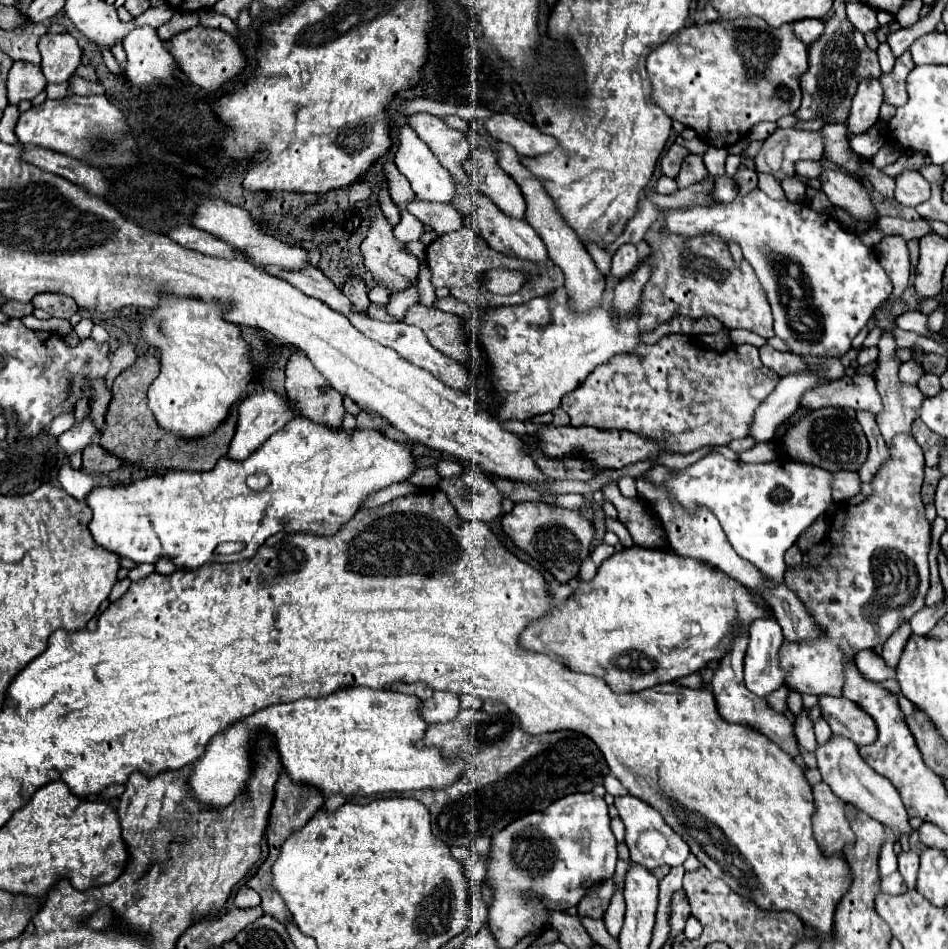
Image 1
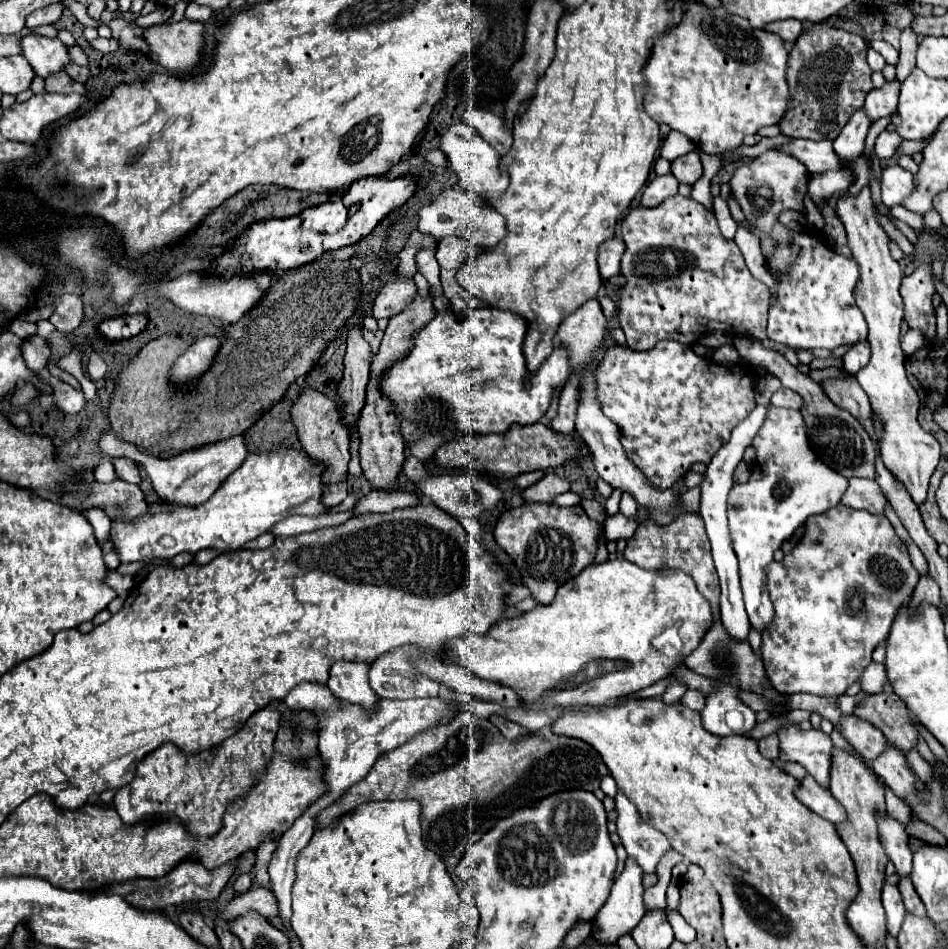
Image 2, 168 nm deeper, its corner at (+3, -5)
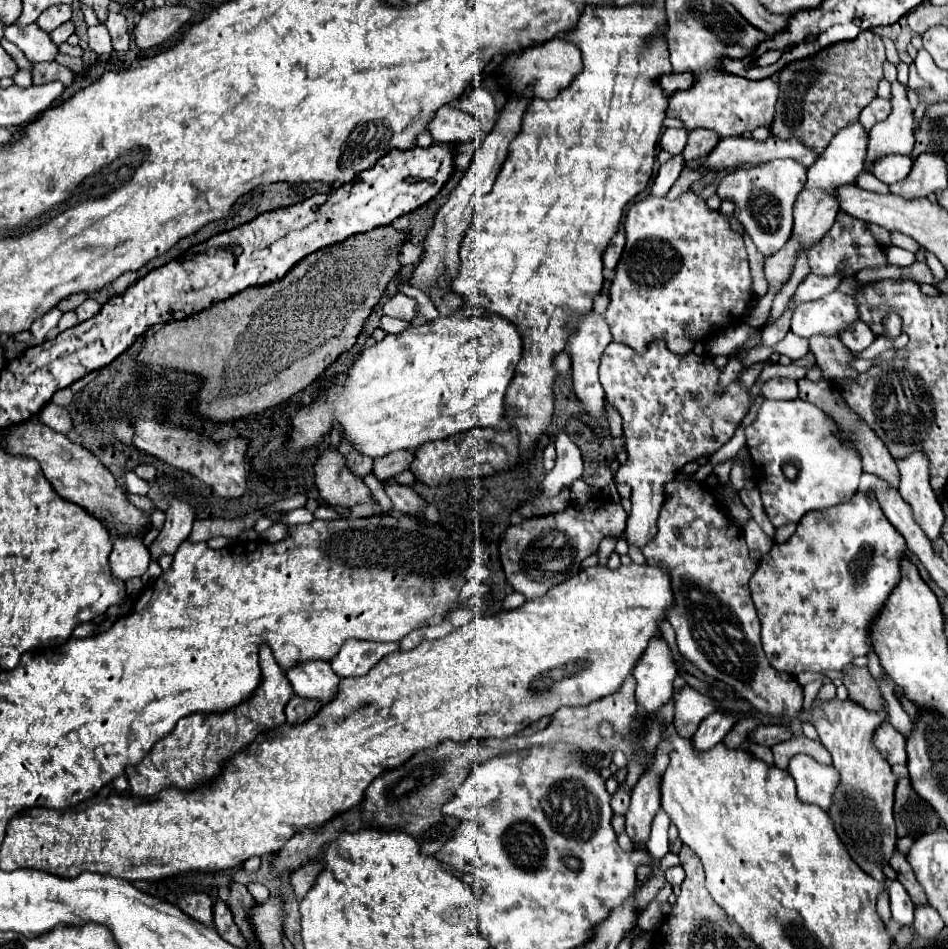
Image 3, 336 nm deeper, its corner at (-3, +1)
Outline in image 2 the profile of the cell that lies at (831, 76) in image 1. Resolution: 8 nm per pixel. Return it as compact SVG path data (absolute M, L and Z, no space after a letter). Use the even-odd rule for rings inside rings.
M816 23L806 31L806 43L804 35L798 37L790 51L790 65L788 65L788 85L790 85L790 101L786 115L780 121L780 131L788 137L804 137L804 139L836 139L840 129L846 125L848 117L864 105L866 95L874 89L872 85L872 69L866 63L866 41L860 43L860 35L848 33L844 29L836 29L824 23Z

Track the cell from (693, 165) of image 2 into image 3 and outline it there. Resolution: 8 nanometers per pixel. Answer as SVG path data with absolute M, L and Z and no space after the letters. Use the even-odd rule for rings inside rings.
M696 129L696 131L690 131L688 133L688 141L686 141L686 147L684 147L684 159L690 161L690 159L696 159L696 157L704 157L708 155L714 145L720 141L718 133L710 131L710 129Z

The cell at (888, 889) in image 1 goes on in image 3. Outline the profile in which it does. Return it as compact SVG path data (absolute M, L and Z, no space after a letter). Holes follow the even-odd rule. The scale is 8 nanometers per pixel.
M892 881L888 885L888 893L891 916L902 925L912 925L914 904L908 893L906 893L906 889L898 881Z

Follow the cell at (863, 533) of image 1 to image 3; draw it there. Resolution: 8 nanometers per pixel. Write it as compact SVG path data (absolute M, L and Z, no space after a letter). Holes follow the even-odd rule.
M858 491L850 501L844 501L842 505L836 505L836 507L830 507L830 509L822 509L822 511L814 511L814 513L808 513L806 517L802 517L802 521L798 523L796 533L786 543L774 545L760 559L760 565L758 565L756 573L750 579L750 595L752 595L754 607L756 607L760 625L762 625L762 647L764 647L764 653L766 653L770 665L776 671L786 671L786 673L796 677L802 671L814 671L814 673L820 673L820 671L826 671L826 669L842 671L842 667L852 663L854 657L866 655L870 651L870 625L872 625L874 617L878 615L878 611L882 609L884 601L888 599L890 591L900 581L900 559L904 555L906 555L904 537L894 529L894 525L890 525L890 521L886 521L878 501L874 501L874 495L870 495L870 493L860 493Z

